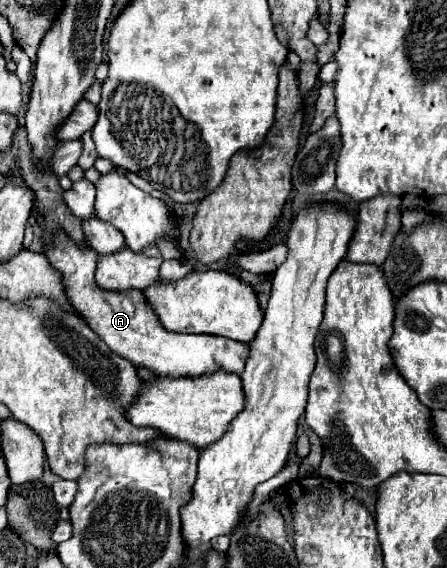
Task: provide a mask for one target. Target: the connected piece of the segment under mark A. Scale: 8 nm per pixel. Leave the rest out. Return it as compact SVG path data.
M58 234L54 246L46 250L50 264L62 272L66 292L72 306L84 316L88 326L110 346L112 352L130 360L136 368L148 368L158 376L184 378L184 376L204 376L216 370L230 374L242 374L248 358L248 344L236 340L212 336L212 334L176 334L168 332L158 316L146 302L142 290L108 292L98 288L94 282L98 254L88 250L78 250L70 238Z

